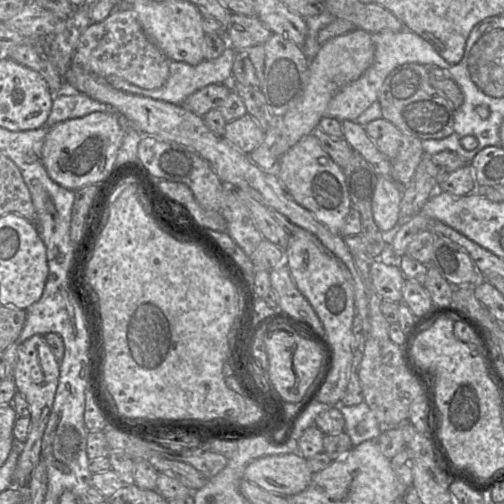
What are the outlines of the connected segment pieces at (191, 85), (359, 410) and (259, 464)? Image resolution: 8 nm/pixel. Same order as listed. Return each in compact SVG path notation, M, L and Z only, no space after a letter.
M228 46L217 59L203 60L197 65L170 61L169 77L166 83L158 89L144 89L117 76L109 76L106 78L108 79L109 83L118 90L181 105L191 94L205 86L211 84L229 85L229 82L232 80L232 68L235 55L236 50Z
M364 401L360 404L347 406L341 403L337 403L333 405L334 407L338 407L342 412L345 418L345 432L350 436L353 446L357 446L363 441L366 440L376 440L379 435L386 429L387 427L394 427L383 425L376 417L375 413L369 407L369 405Z
M299 452L264 456L250 462L244 470L244 479L285 497L307 488L313 475L308 460Z

